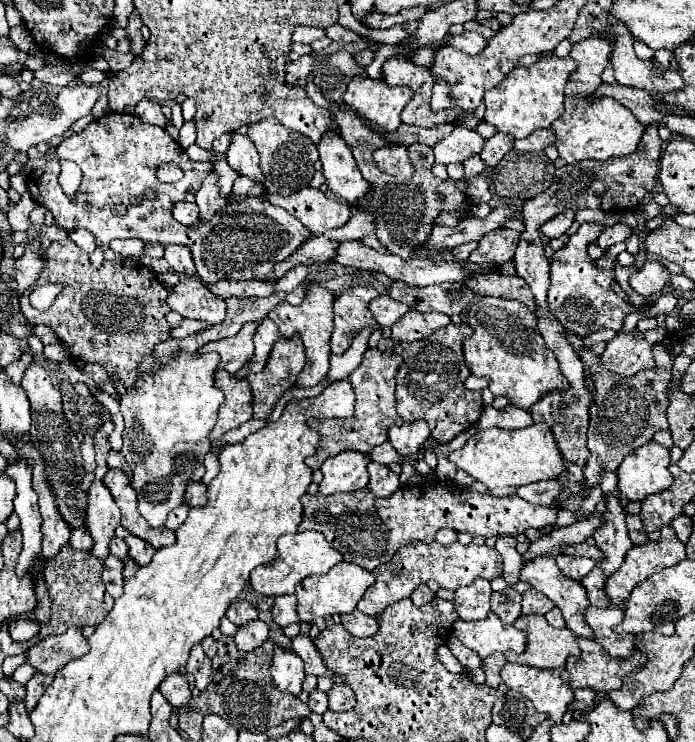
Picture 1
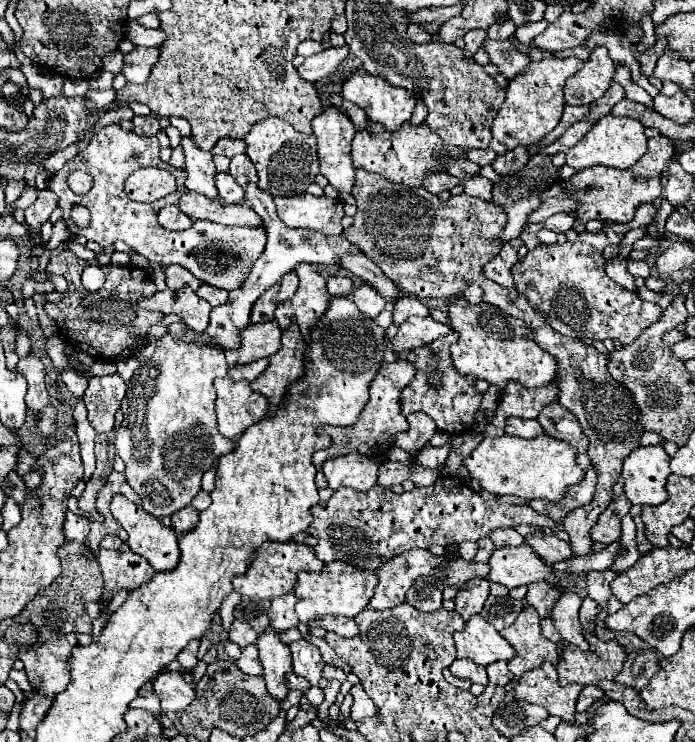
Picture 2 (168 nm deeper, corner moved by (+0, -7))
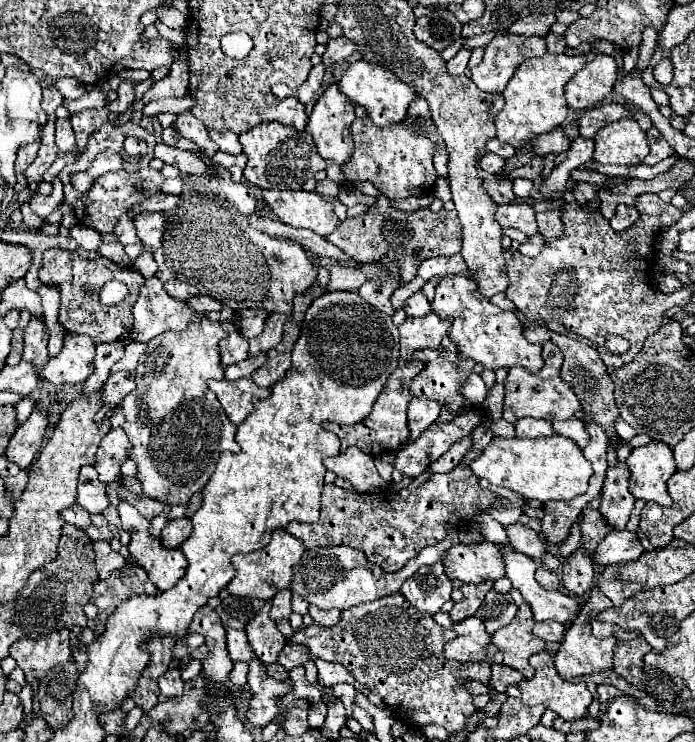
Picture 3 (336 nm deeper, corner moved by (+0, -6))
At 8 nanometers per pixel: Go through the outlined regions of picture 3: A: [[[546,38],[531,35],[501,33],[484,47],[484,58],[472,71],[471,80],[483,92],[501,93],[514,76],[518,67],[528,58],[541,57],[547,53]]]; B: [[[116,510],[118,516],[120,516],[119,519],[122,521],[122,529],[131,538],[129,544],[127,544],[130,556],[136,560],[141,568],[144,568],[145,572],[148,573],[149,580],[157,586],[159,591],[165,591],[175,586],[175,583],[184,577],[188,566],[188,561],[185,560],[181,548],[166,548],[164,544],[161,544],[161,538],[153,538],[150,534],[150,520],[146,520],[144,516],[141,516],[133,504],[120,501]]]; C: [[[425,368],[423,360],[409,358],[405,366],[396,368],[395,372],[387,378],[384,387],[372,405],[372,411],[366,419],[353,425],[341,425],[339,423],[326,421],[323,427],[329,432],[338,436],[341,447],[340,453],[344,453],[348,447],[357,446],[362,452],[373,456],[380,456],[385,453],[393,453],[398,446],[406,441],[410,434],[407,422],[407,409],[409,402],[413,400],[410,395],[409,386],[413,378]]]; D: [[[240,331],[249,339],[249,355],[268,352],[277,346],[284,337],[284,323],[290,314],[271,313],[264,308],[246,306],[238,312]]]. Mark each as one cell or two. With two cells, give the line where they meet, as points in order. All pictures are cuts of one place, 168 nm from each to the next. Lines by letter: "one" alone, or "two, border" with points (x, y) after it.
A: one
B: one
C: one
D: two, border (271, 313), (265, 319), (262, 330), (249, 339)

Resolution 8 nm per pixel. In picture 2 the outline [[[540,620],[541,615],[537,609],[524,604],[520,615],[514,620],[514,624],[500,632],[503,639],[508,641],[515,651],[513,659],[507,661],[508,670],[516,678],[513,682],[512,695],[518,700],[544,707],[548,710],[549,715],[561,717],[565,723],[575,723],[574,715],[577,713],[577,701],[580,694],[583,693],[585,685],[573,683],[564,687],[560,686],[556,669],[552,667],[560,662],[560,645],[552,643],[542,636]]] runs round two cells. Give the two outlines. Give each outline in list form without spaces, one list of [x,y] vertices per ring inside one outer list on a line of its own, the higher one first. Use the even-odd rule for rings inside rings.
[[[524,604],[514,624],[500,632],[515,651],[515,656],[507,664],[516,679],[527,671],[540,668],[545,662],[551,665],[560,662],[560,645],[542,636],[540,620],[541,615],[537,609]]]
[[[547,662],[523,673],[513,683],[512,695],[518,700],[540,705],[548,710],[549,715],[561,717],[565,723],[575,723],[577,701],[585,685],[573,683],[561,687],[556,669]]]

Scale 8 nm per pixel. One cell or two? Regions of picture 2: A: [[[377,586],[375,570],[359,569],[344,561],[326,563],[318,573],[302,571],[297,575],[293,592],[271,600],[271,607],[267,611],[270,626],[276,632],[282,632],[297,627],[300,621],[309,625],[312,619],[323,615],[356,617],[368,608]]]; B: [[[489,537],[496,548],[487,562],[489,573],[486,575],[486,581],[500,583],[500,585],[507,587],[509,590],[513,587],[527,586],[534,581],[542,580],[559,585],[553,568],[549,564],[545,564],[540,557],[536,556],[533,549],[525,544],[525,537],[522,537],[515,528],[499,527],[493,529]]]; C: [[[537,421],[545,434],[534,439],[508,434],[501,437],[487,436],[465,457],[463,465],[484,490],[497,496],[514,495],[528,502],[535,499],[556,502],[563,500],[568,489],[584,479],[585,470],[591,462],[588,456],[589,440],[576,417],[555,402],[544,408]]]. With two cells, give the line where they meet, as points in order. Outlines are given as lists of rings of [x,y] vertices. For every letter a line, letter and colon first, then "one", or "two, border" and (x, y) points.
A: two, border (293, 591), (294, 612), (299, 621)
B: two, border (524, 544), (504, 545), (496, 548)
C: two, border (545, 434), (550, 434), (569, 444), (576, 452), (577, 463), (584, 470)

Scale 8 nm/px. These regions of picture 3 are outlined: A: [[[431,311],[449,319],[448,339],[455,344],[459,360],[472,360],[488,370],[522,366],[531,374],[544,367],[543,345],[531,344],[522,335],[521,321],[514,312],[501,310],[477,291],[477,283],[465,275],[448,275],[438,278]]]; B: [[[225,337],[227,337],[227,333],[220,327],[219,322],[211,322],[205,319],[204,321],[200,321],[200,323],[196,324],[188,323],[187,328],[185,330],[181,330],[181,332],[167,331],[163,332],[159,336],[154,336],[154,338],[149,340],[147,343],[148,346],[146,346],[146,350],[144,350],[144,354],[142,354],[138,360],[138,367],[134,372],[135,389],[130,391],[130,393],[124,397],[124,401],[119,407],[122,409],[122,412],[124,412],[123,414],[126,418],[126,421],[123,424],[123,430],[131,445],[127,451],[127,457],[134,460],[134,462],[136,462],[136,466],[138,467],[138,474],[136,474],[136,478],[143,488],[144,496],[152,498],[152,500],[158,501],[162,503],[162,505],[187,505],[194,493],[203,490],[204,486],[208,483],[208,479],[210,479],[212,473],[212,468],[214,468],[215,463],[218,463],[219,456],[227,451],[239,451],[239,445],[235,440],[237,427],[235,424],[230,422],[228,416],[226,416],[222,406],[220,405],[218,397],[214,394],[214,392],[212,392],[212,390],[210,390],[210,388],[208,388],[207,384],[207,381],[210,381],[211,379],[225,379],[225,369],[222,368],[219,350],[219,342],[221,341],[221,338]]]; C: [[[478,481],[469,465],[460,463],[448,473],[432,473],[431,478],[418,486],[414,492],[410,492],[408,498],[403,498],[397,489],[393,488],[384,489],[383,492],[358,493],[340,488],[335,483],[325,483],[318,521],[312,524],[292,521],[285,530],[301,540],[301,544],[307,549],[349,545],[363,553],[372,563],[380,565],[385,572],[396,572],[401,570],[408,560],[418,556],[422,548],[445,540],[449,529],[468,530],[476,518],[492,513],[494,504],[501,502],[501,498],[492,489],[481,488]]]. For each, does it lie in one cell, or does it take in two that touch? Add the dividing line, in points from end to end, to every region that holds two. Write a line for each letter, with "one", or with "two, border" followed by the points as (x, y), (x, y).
A: one
B: one
C: one

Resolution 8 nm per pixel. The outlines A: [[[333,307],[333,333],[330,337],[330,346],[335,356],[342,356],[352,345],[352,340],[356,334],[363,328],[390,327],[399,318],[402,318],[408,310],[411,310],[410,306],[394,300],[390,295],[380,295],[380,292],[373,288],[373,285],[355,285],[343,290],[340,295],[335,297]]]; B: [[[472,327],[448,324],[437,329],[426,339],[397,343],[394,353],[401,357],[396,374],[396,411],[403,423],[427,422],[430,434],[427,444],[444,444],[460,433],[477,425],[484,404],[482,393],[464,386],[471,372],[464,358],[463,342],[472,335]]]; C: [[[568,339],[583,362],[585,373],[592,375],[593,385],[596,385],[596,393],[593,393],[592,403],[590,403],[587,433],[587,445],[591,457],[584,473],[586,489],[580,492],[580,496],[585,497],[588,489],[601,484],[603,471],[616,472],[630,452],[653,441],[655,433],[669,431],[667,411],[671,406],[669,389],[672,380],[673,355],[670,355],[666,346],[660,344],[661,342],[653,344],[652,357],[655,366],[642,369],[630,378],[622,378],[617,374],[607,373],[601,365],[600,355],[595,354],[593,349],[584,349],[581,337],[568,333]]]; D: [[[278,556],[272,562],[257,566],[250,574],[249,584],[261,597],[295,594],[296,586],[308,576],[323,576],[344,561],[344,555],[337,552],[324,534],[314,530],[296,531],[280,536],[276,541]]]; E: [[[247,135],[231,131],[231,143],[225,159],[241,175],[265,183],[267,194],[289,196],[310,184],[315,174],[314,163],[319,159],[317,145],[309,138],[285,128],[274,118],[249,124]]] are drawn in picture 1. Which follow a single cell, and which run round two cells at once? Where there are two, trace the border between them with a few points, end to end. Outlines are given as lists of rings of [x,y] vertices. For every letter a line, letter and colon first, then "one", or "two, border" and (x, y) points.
A: two, border (379, 296), (376, 296), (367, 306), (373, 319), (379, 326)
B: one
C: one
D: one
E: two, border (247, 134), (257, 152), (260, 174), (265, 182)

